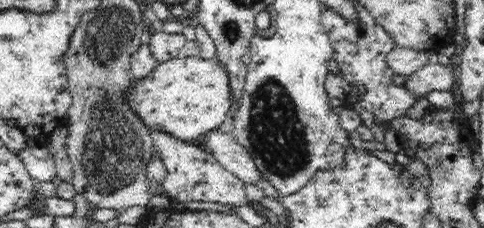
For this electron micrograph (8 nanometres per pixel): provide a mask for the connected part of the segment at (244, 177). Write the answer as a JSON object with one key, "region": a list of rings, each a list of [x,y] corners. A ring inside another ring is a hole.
{"region":[[[214,129],[204,134],[204,144],[210,154],[226,169],[246,184],[262,180],[254,159],[248,151],[236,140],[234,135]]]}

